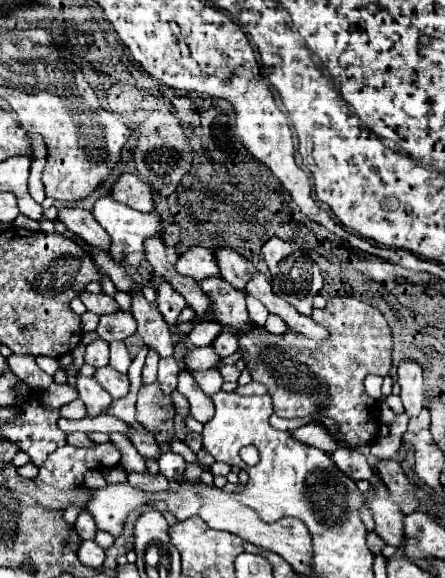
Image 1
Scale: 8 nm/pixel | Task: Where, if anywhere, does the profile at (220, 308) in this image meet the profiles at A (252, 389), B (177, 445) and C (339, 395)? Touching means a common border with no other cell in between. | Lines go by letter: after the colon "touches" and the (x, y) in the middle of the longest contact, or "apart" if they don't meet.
A: apart
B: apart
C: touches (234, 327)

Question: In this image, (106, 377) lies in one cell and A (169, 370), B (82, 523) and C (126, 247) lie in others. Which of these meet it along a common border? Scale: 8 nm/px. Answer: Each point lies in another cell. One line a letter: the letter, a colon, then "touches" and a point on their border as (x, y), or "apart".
A: apart
B: apart
C: apart

